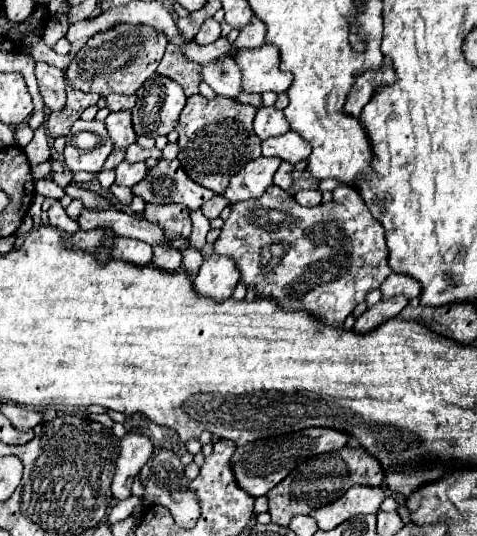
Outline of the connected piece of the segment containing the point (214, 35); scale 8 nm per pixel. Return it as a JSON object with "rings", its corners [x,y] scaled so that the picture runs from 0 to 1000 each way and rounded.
{"rings":[[[434,34],[430,45],[426,45],[426,52],[417,56],[417,63],[409,67],[409,78],[434,86],[434,82],[451,78],[455,71],[459,71],[459,41],[451,41],[447,34]]]}

